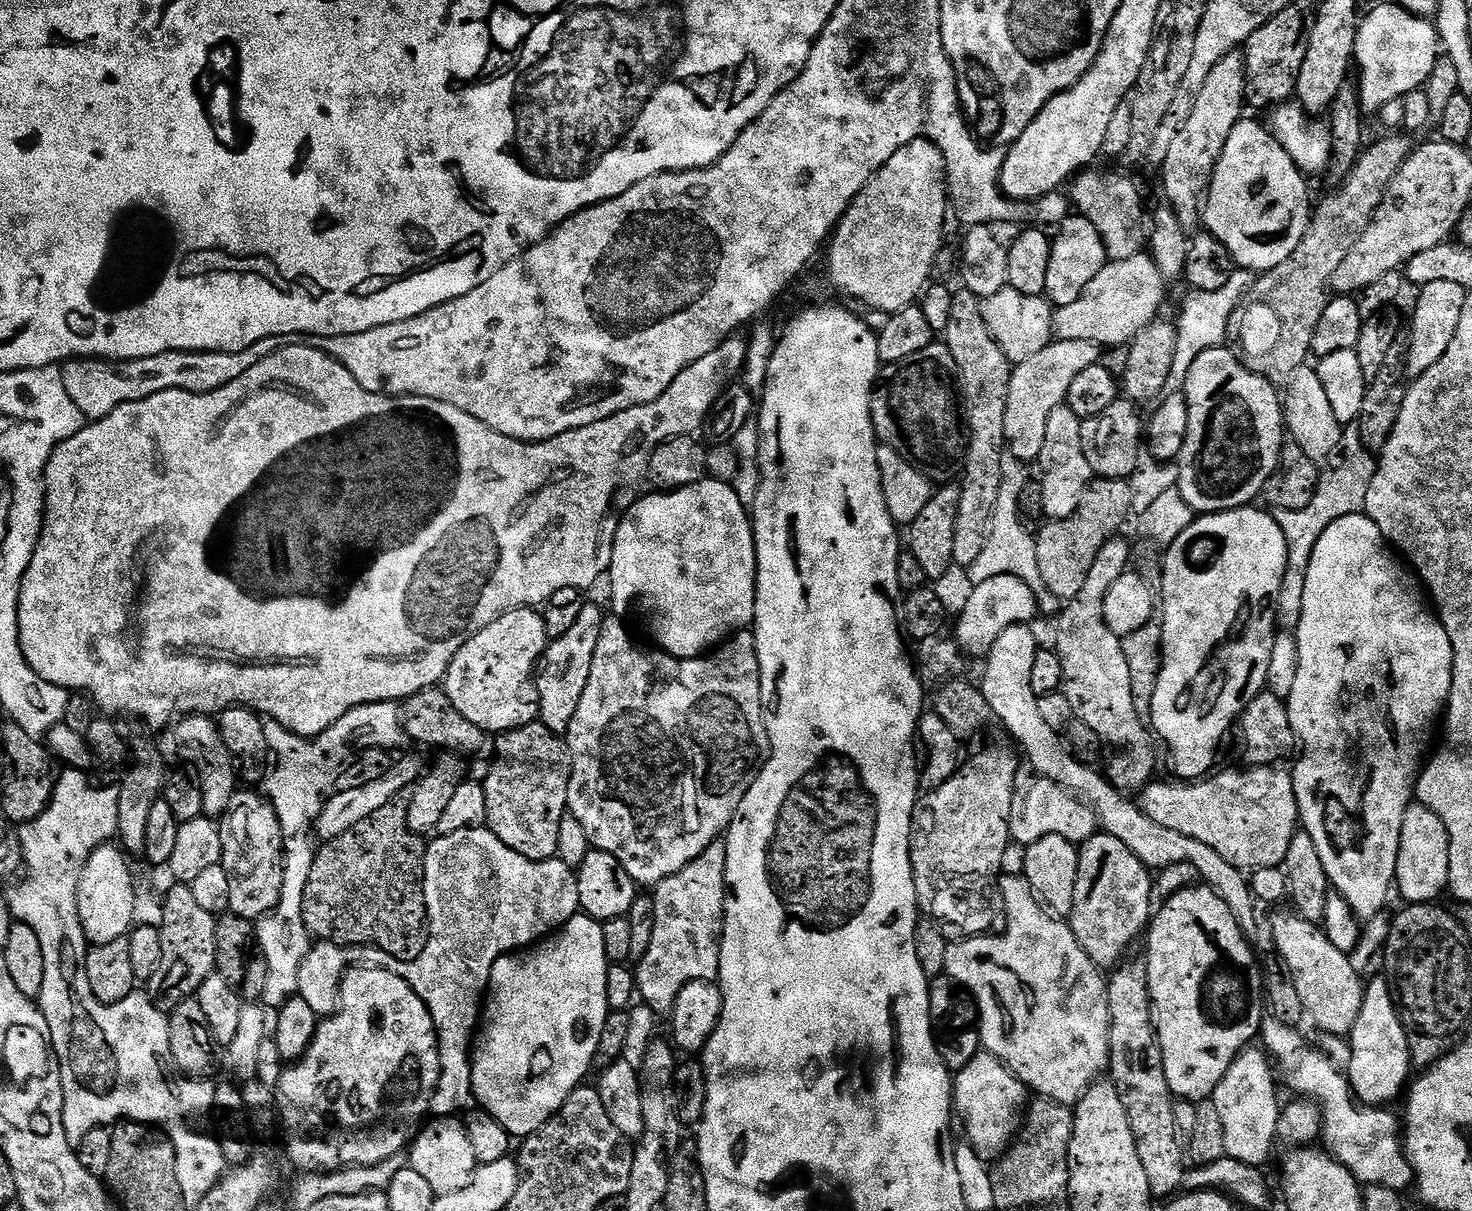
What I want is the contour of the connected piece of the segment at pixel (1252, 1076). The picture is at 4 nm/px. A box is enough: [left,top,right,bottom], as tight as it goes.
[1210,1046,1282,1166]

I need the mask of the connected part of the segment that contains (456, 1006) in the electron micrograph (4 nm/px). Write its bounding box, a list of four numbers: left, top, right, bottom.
[397,830,580,1118]

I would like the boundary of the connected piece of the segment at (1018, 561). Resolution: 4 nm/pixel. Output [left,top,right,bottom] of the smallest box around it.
[967,454,1061,617]

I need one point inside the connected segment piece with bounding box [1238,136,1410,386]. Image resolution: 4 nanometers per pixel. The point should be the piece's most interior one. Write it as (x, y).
(1276, 336)

